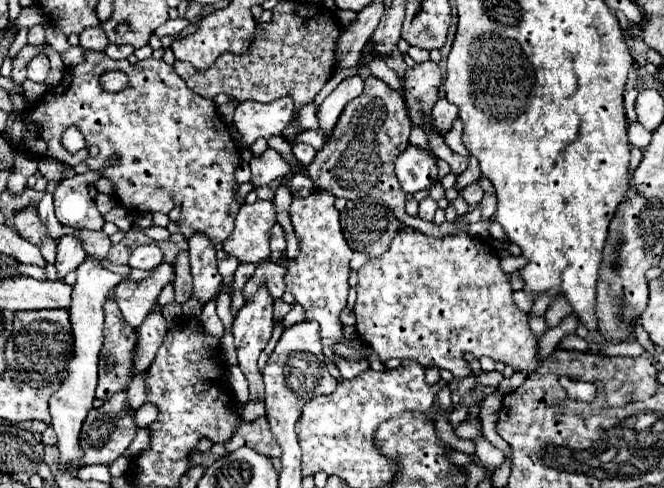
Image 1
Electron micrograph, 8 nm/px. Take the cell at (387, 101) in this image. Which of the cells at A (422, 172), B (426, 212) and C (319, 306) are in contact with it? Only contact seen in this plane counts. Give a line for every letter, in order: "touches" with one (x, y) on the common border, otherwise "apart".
A: touches (394, 171)
B: touches (424, 219)
C: touches (325, 191)

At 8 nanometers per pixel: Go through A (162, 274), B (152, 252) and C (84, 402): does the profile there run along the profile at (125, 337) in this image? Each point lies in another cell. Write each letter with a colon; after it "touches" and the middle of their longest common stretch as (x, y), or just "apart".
A: touches (122, 313)
B: apart
C: touches (102, 343)

